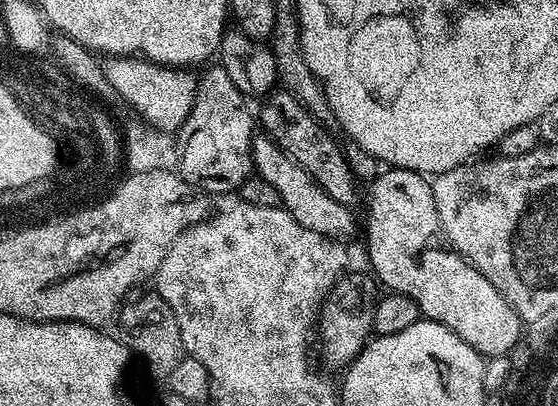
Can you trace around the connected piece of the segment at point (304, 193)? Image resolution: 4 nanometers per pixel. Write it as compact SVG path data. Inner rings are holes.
M262 132L252 137L251 164L258 177L269 180L269 184L277 188L283 209L289 212L289 216L293 216L293 220L297 220L297 224L301 224L301 228L309 228L309 232L321 232L321 236L331 238L334 242L346 243L347 238L354 236L352 207L337 204L337 200L333 200L333 196L329 196L329 192L325 192L325 188L321 188L321 184L317 184L317 180L313 180L305 168L301 168L301 164L293 161L274 140Z

